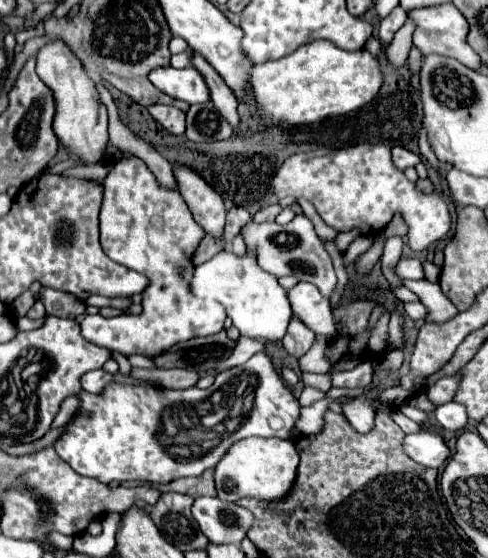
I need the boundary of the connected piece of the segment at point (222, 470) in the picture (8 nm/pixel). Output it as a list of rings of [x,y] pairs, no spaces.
[[[247,437],[237,441],[227,449],[221,461],[215,467],[215,487],[217,497],[225,501],[239,501],[241,497],[255,497],[263,501],[275,501],[285,497],[291,489],[299,465],[299,453],[289,439],[265,439],[265,437]]]

